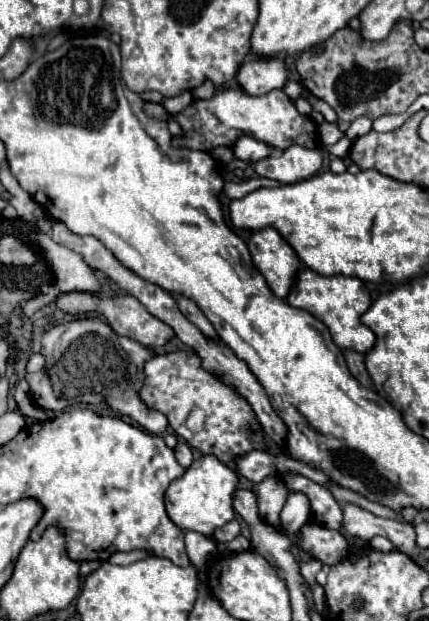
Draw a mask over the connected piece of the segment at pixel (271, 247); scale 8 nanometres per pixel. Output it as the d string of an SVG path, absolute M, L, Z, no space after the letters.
M274 227L252 231L248 249L254 267L258 267L258 273L266 279L268 287L274 291L276 297L284 299L290 291L292 277L300 267L300 259L294 249Z

